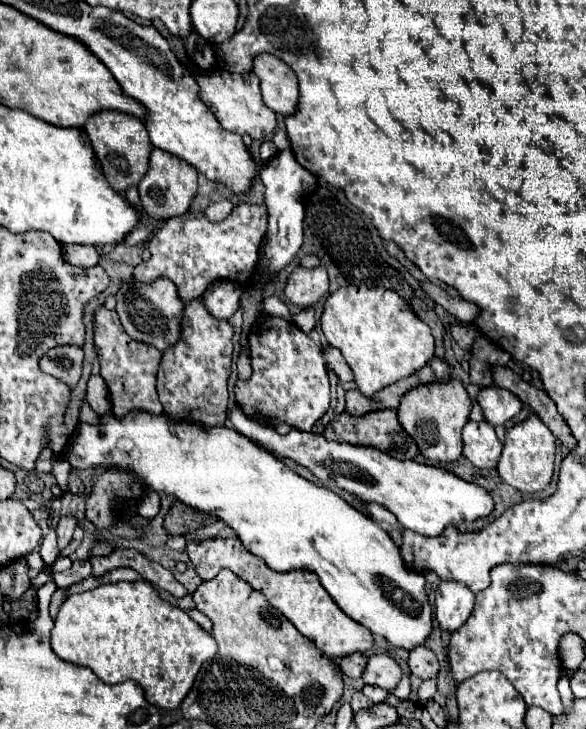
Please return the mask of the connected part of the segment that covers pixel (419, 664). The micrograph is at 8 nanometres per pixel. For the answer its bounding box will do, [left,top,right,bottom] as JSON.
[409,646,439,680]

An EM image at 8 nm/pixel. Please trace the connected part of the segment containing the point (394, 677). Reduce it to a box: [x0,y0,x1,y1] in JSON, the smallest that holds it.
[363,654,401,692]

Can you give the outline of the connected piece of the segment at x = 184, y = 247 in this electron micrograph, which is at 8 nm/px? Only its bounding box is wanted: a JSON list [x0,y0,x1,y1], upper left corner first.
[133,202,267,302]

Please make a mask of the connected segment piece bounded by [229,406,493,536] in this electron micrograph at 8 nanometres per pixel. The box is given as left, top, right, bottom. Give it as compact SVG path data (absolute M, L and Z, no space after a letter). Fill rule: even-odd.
M237 406L229 410L229 422L233 424L235 430L239 430L239 434L257 442L275 456L289 458L311 470L321 484L331 482L363 502L375 502L385 506L389 512L397 516L403 528L409 528L417 534L439 536L449 524L459 526L463 522L487 516L493 510L493 500L487 494L487 490L471 482L465 482L443 468L417 464L415 460L401 462L377 448L331 442L325 440L321 434L303 432L295 428L289 434L281 436L279 432L275 432L275 428L263 426L247 418Z

